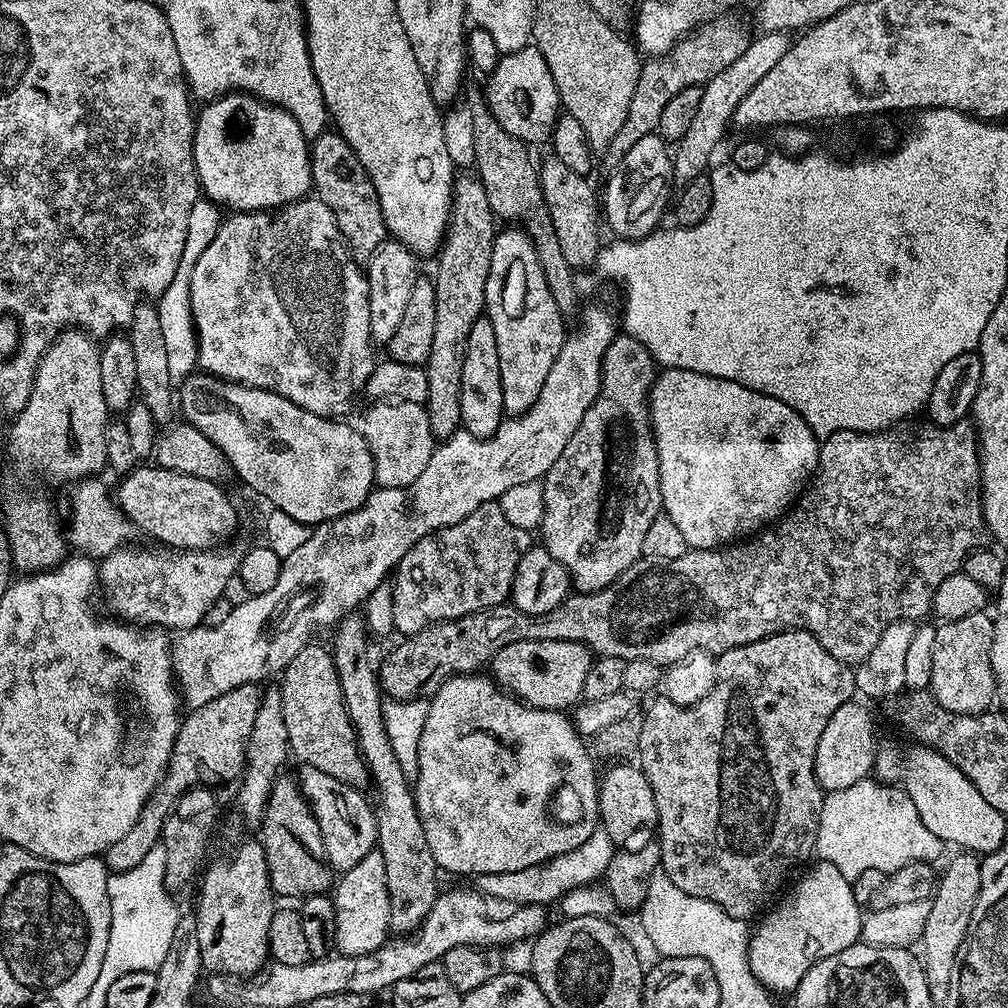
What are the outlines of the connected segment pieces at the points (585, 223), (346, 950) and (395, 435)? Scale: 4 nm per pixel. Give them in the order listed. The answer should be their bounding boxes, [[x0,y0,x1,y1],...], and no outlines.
[[539,158,602,270],[334,850,390,955],[362,400,438,488]]

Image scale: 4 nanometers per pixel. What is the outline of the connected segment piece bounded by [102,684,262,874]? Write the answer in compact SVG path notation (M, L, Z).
M243 684L222 694L222 698L214 698L214 702L206 702L206 706L191 709L187 713L189 716L183 717L159 788L152 793L138 822L134 822L129 832L118 838L118 842L114 842L114 846L103 853L102 859L109 873L133 869L150 850L161 843L164 822L172 811L172 805L180 799L183 792L199 784L217 786L216 784L224 784L227 780L235 781L243 773L250 730L254 730L254 718L258 718L262 695L261 689L258 689L256 684Z

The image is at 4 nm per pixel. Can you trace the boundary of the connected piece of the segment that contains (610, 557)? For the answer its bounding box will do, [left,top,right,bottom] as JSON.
[538,335,662,593]

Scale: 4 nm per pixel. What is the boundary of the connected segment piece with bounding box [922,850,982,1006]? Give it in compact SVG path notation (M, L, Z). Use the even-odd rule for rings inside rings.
M967 850L961 851L960 856L956 856L948 865L945 866L944 872L939 873L936 881L936 890L931 899L930 914L926 918L926 930L922 937L922 945L924 944L924 956L922 952L922 963L924 973L926 974L926 982L928 989L932 995L933 1005L943 1005L944 999L948 997L950 990L950 978L954 970L954 962L956 955L960 949L960 943L966 938L966 930L970 926L970 918L974 914L974 906L978 902L978 890L982 890L982 870L980 869L981 857Z

